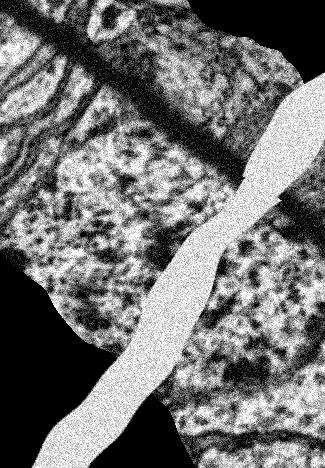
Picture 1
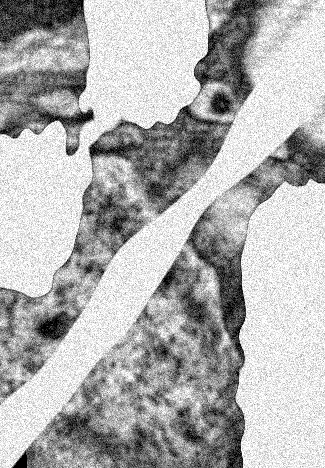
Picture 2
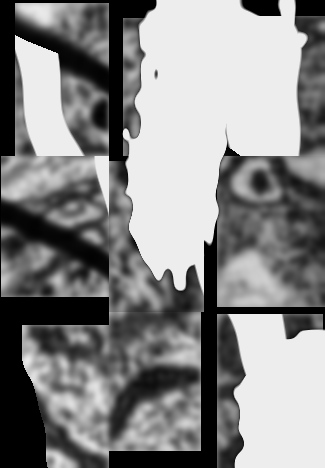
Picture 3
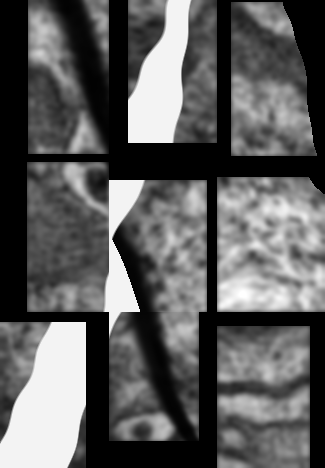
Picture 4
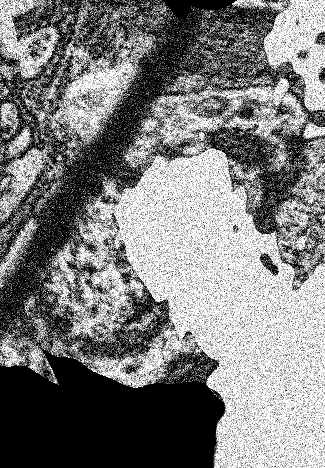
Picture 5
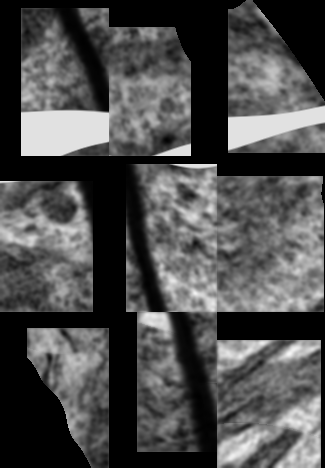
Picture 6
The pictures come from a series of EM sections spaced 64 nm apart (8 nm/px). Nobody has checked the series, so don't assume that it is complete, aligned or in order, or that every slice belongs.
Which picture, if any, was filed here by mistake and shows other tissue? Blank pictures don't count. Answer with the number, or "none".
none

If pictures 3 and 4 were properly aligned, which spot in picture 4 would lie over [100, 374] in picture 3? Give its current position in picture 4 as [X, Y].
[240, 105]

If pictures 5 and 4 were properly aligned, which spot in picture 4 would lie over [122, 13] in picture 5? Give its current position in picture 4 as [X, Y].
[12, 390]

